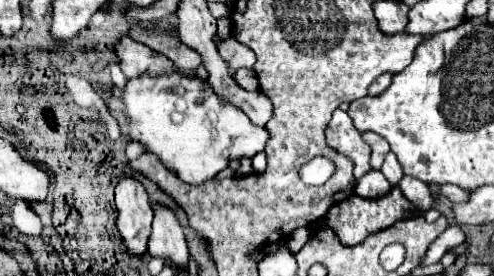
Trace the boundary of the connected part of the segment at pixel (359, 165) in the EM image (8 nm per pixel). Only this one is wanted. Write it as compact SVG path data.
M336 108L334 116L326 128L326 144L346 156L348 160L352 160L354 164L354 178L360 178L360 174L366 174L370 170L368 166L368 146L364 144L360 132L352 126L350 116Z

